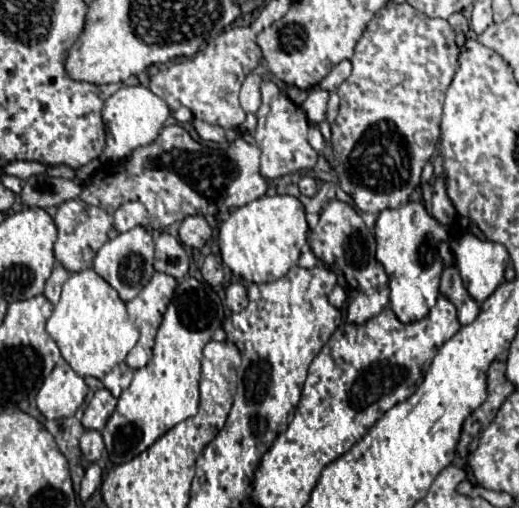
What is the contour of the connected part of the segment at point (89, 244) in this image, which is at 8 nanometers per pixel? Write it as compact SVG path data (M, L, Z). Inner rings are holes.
M79 198L75 200L67 200L57 208L55 214L55 226L59 230L59 238L55 242L55 260L61 262L61 266L67 272L81 272L87 270L93 262L95 252L109 240L109 230L113 226L113 218L101 210L101 208L91 208L85 206ZM85 220L85 222L83 222Z

